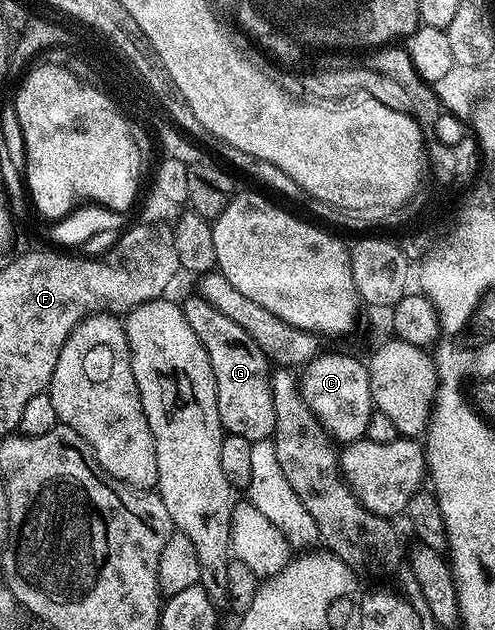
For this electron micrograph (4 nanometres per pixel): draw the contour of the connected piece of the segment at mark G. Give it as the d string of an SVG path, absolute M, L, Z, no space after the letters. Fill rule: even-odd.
M202 295L182 298L181 304L189 327L193 327L193 335L197 335L197 339L201 339L211 360L217 387L217 411L221 415L224 430L230 435L241 435L250 442L268 440L275 431L275 412L271 394L273 369L261 351L261 347L257 347L257 343L253 343L253 339L245 331L245 327L237 327L237 323L233 323L233 319L229 319L229 315L221 315L221 311L217 311L217 307L213 303L209 303Z

